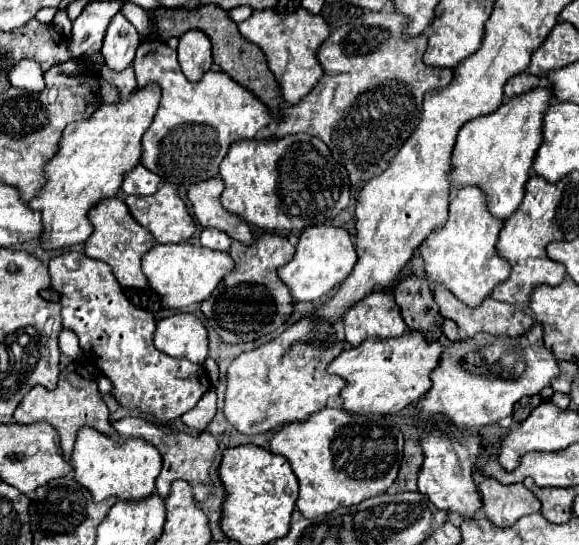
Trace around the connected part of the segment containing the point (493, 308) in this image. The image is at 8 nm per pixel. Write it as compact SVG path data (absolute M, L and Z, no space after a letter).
M435 284L433 288L433 296L439 304L439 310L445 318L451 318L457 322L459 328L463 328L467 332L469 338L473 338L477 332L489 332L489 334L507 334L507 336L519 336L523 332L529 330L529 326L533 326L533 318L529 314L525 314L521 308L517 308L515 304L505 304L499 300L493 300L491 296L487 296L477 308L465 308L465 304L461 304L461 300L457 300L447 288L441 288L441 284Z

